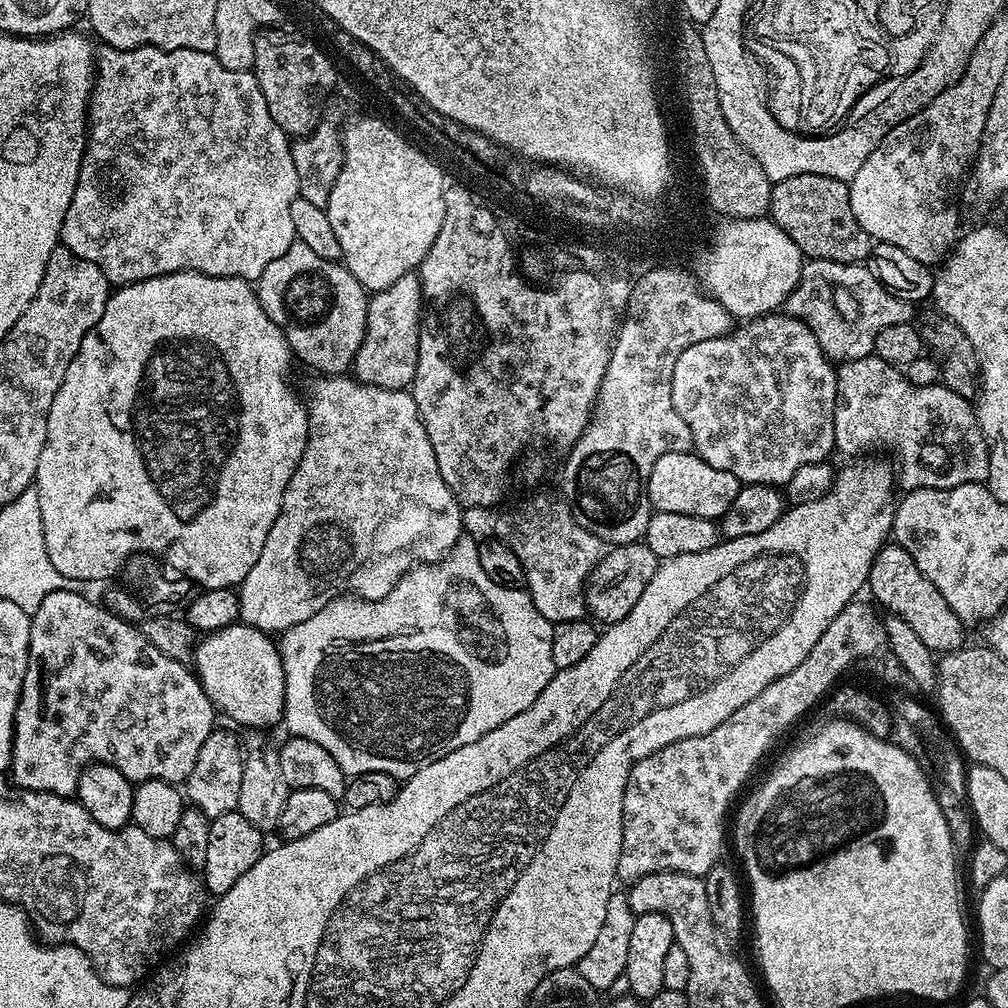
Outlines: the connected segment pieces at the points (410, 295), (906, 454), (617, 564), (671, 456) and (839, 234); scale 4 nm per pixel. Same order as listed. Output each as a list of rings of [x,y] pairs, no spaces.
[[[408,272],[398,278],[394,286],[386,286],[386,290],[371,293],[366,310],[366,332],[354,365],[355,379],[378,388],[407,389],[416,376],[421,319],[420,278],[416,272]]]
[[[873,354],[857,360],[845,360],[836,368],[836,399],[838,403],[834,410],[835,451],[848,456],[844,458],[863,457],[865,454],[871,453],[868,452],[871,448],[889,448],[890,451],[896,452],[896,460],[900,463],[900,469],[898,467],[895,469],[894,476],[898,481],[899,487],[901,484],[901,489],[913,492],[919,488],[953,488],[959,484],[971,484],[979,481],[985,475],[988,466],[988,443],[984,441],[984,435],[976,421],[973,405],[966,398],[954,394],[954,390],[944,387],[943,383],[916,385],[908,379],[901,369],[896,368],[892,364],[882,362],[882,358],[878,358]]]
[[[643,542],[609,547],[588,575],[588,582],[584,585],[584,606],[587,615],[604,626],[617,624],[622,618],[626,618],[626,614],[634,610],[634,602],[642,598],[642,590],[646,590],[650,578],[654,578],[657,567],[654,550],[650,550],[650,546]]]
[[[695,451],[667,452],[654,462],[648,471],[646,496],[657,512],[670,514],[694,514],[707,520],[719,521],[730,510],[734,498],[738,498],[742,482],[726,470],[714,470]]]
[[[798,174],[794,178],[775,181],[772,185],[770,219],[782,230],[786,230],[790,238],[794,238],[798,250],[804,253],[805,257],[813,260],[858,264],[869,259],[874,247],[872,237],[866,234],[866,230],[862,230],[862,226],[858,226],[852,190],[847,180],[822,174]]]

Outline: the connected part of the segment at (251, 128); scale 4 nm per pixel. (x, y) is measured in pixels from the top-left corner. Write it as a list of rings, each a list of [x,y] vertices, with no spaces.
[[[107,46],[101,49],[96,58],[92,97],[88,100],[86,143],[78,186],[74,186],[74,198],[70,198],[70,210],[66,210],[60,231],[63,247],[78,254],[78,258],[86,258],[86,262],[94,262],[112,286],[134,284],[175,272],[201,272],[207,276],[237,276],[249,282],[259,281],[262,270],[266,270],[274,258],[282,258],[282,254],[297,243],[290,206],[294,206],[300,194],[300,183],[298,170],[294,170],[290,137],[284,133],[282,126],[278,126],[278,122],[274,122],[274,118],[270,118],[270,109],[266,107],[266,98],[262,98],[258,78],[251,70],[226,70],[215,54],[202,50],[167,52],[150,47],[118,50]]]

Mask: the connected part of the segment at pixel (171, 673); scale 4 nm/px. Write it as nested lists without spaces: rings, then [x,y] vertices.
[[[54,590],[54,594],[46,594],[42,598],[42,606],[31,613],[30,650],[28,651],[28,665],[26,678],[22,682],[22,694],[16,711],[16,733],[12,743],[12,767],[10,780],[15,787],[34,790],[35,792],[49,792],[59,796],[71,797],[78,786],[78,778],[82,770],[90,764],[109,764],[114,766],[127,780],[139,782],[141,780],[165,780],[168,784],[179,785],[187,781],[190,770],[194,770],[194,762],[198,762],[198,750],[202,750],[202,742],[210,738],[213,728],[218,724],[218,713],[213,708],[210,698],[206,698],[204,687],[191,671],[188,672],[181,661],[170,658],[159,652],[140,632],[137,625],[123,620],[113,612],[109,612],[103,603],[87,600],[83,591]]]

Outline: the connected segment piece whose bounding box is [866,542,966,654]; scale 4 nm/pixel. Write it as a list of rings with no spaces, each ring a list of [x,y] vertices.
[[[889,542],[881,548],[872,564],[866,588],[872,591],[871,599],[881,609],[885,608],[885,613],[905,620],[918,633],[918,638],[930,646],[932,652],[957,652],[959,648],[965,647],[964,621],[958,618],[958,614],[954,614],[954,610],[950,610],[950,602],[938,594],[938,586],[934,586],[934,582],[930,582],[930,578],[918,570],[914,558],[910,558],[910,554],[906,554],[906,550],[899,544]]]

